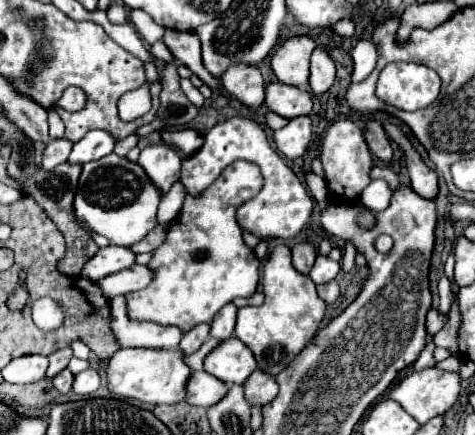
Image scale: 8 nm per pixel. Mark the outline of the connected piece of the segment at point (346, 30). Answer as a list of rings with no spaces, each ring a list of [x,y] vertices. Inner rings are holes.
[[[343,18],[341,22],[337,22],[333,28],[331,28],[337,36],[343,36],[343,38],[349,38],[349,36],[353,36],[353,32],[355,32],[355,28],[353,28],[353,20],[349,20],[349,18]]]

